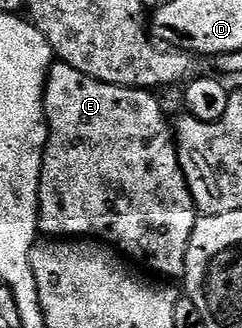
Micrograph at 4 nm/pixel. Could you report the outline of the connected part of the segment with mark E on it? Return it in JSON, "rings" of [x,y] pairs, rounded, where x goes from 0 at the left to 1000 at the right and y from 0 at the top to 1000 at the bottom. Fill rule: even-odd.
{"rings":[[[244,183],[219,186],[215,198],[198,204],[198,244],[182,256],[182,363],[198,369],[198,436],[182,454],[182,497],[165,527],[161,698],[178,710],[186,701],[198,710],[186,716],[198,720],[360,720],[380,732],[426,732],[434,741],[492,756],[533,790],[566,787],[570,796],[599,799],[645,832],[632,838],[674,841],[694,854],[744,854],[760,841],[769,768],[785,744],[785,720],[810,692],[818,643],[744,509],[740,482],[723,476],[661,482],[661,311],[628,287],[640,284],[612,268],[475,262],[438,256],[421,244],[388,244],[372,232],[322,220],[322,207],[289,207],[289,195]]]}

